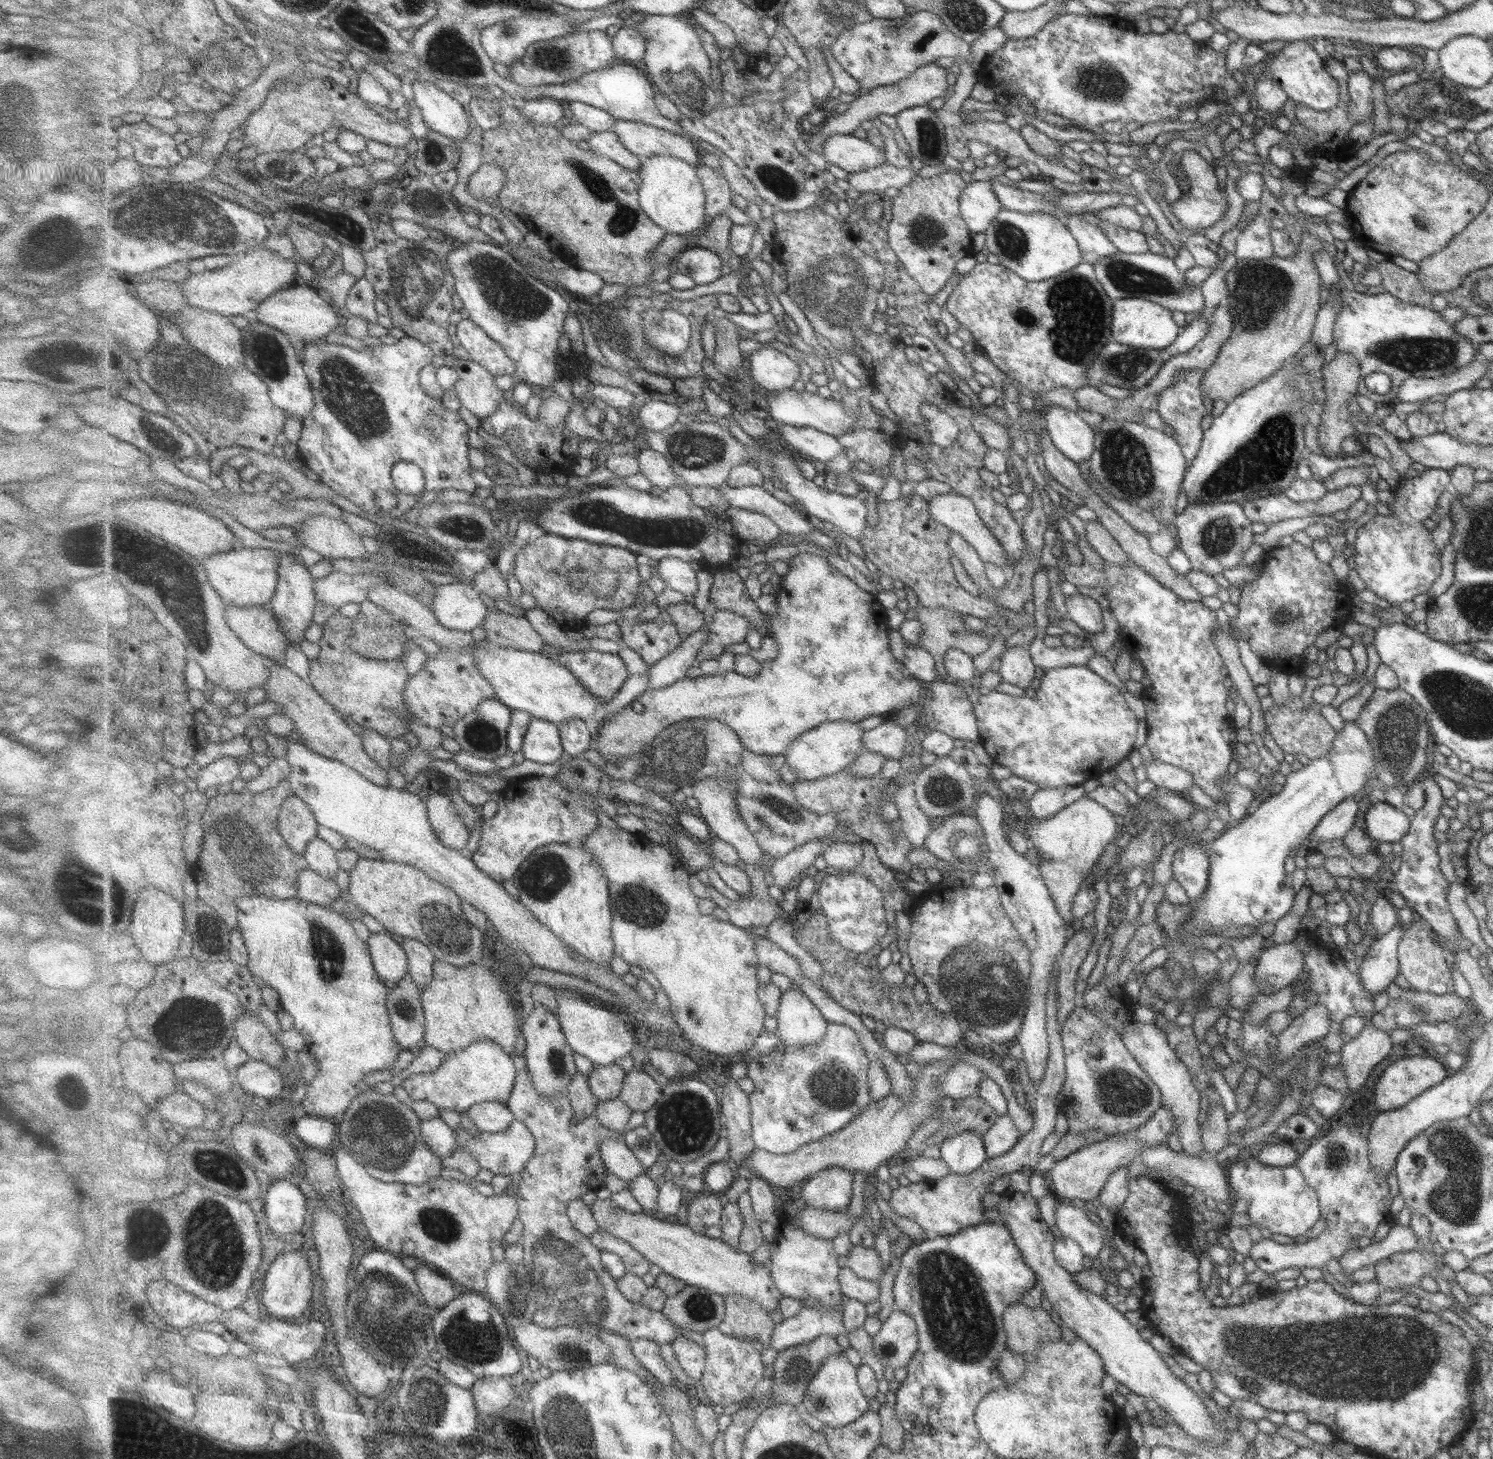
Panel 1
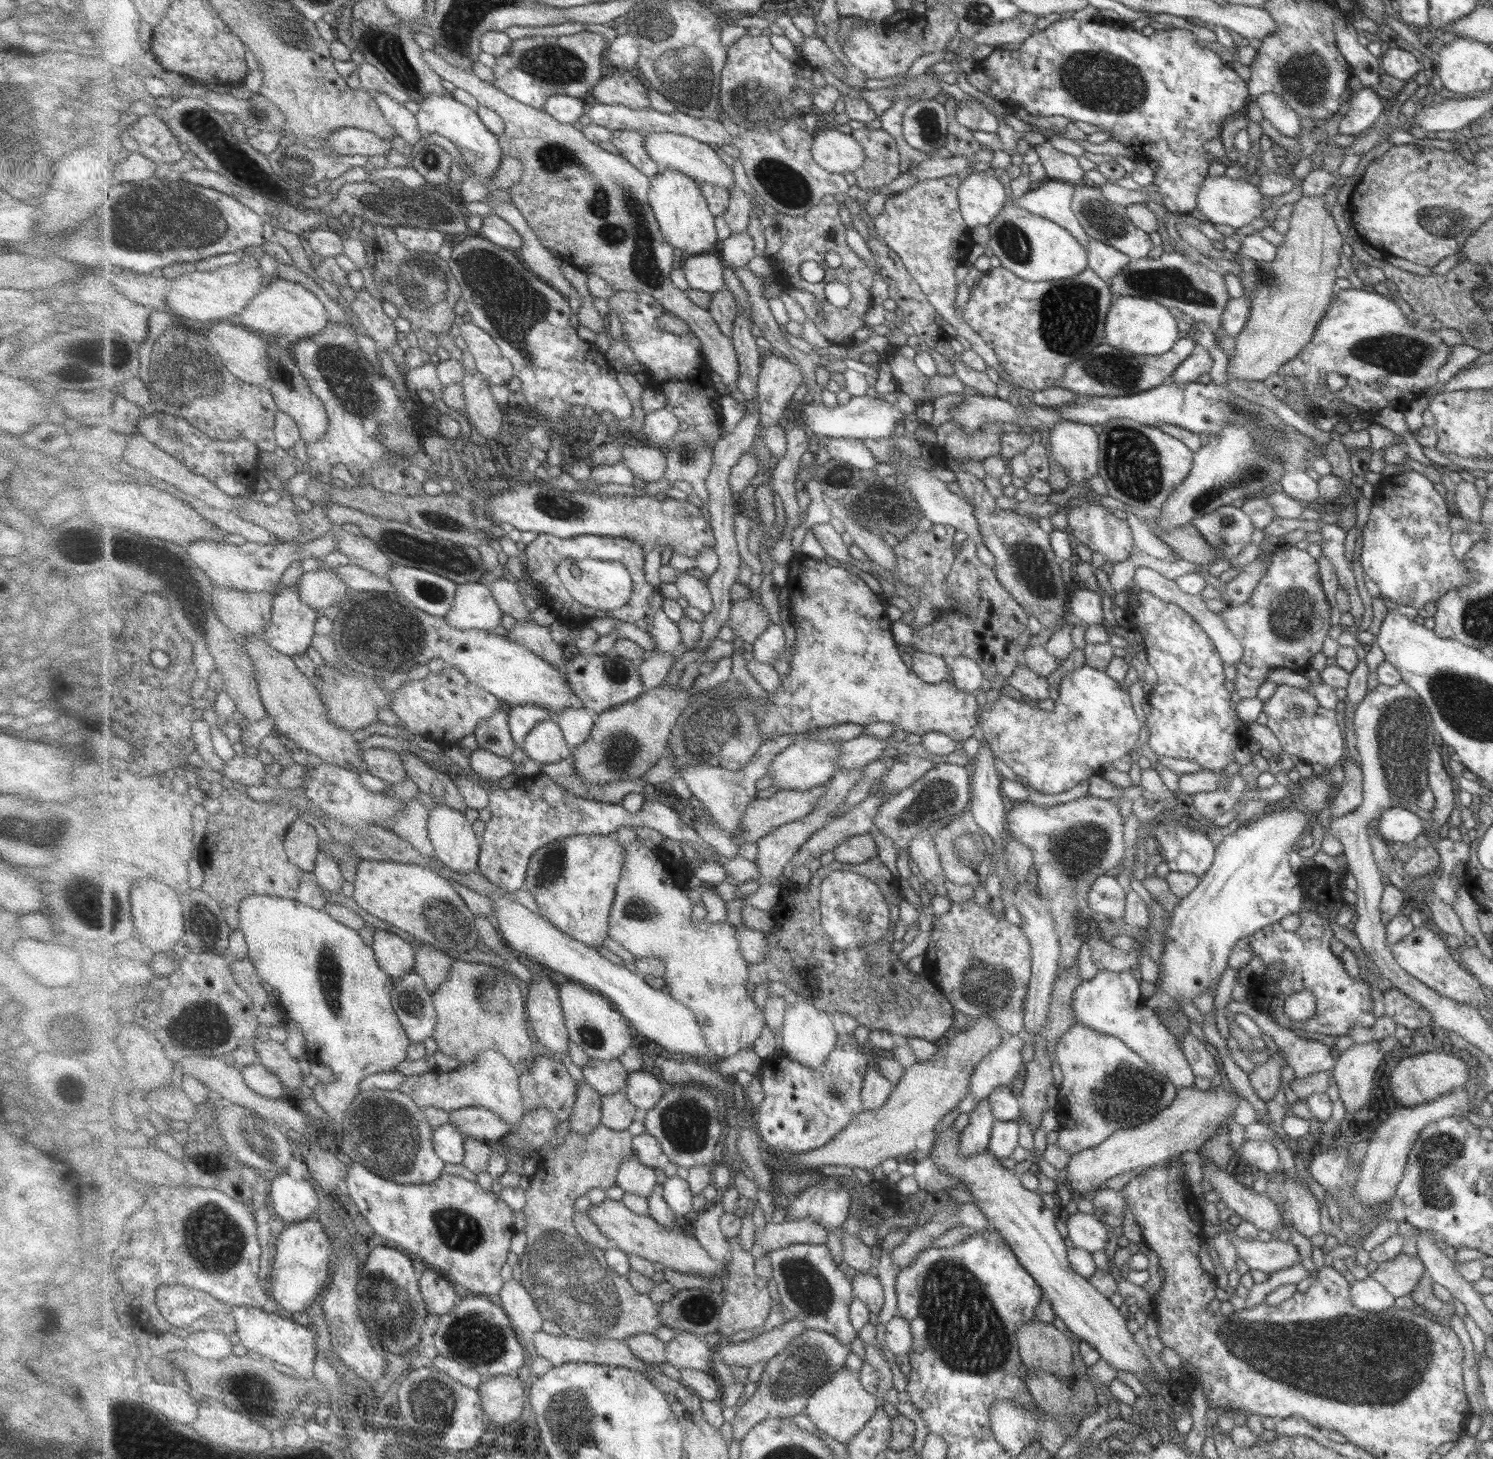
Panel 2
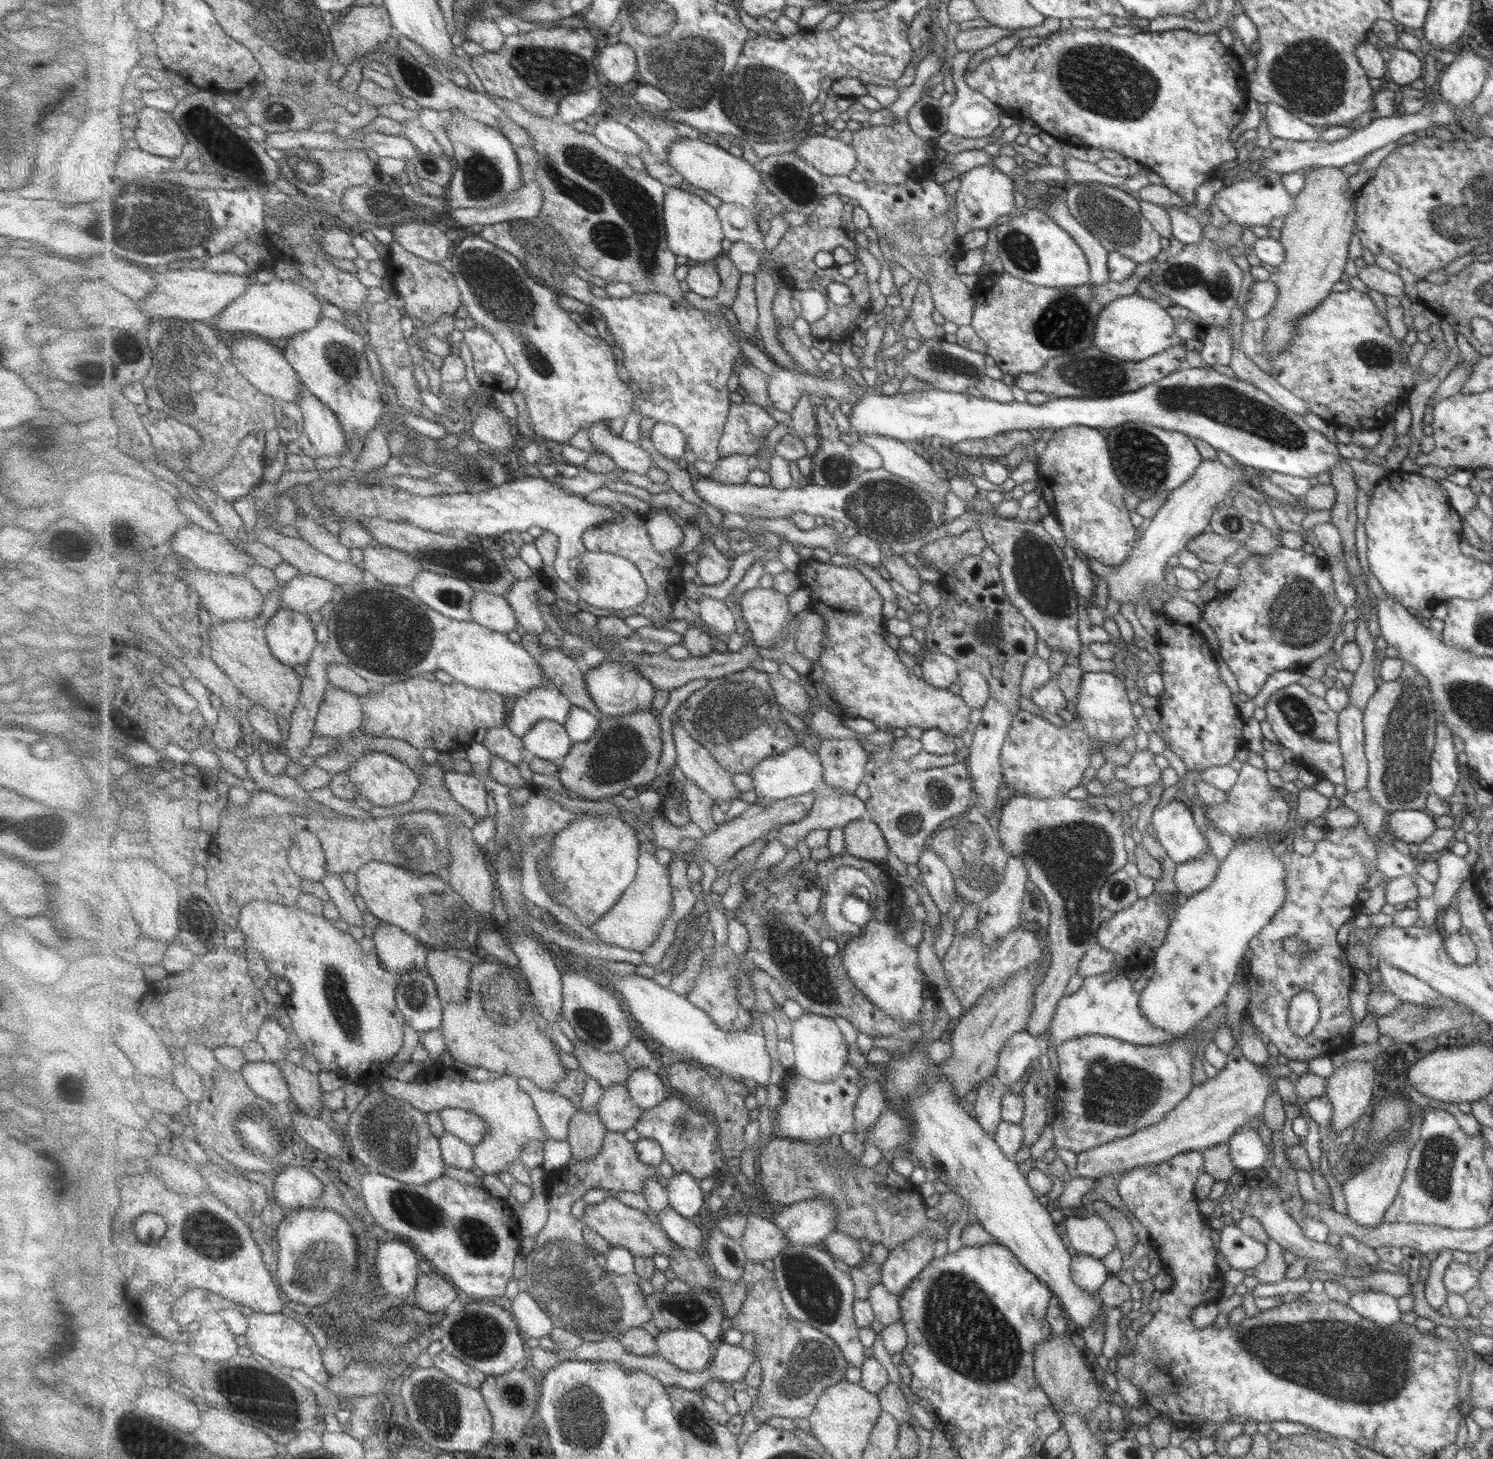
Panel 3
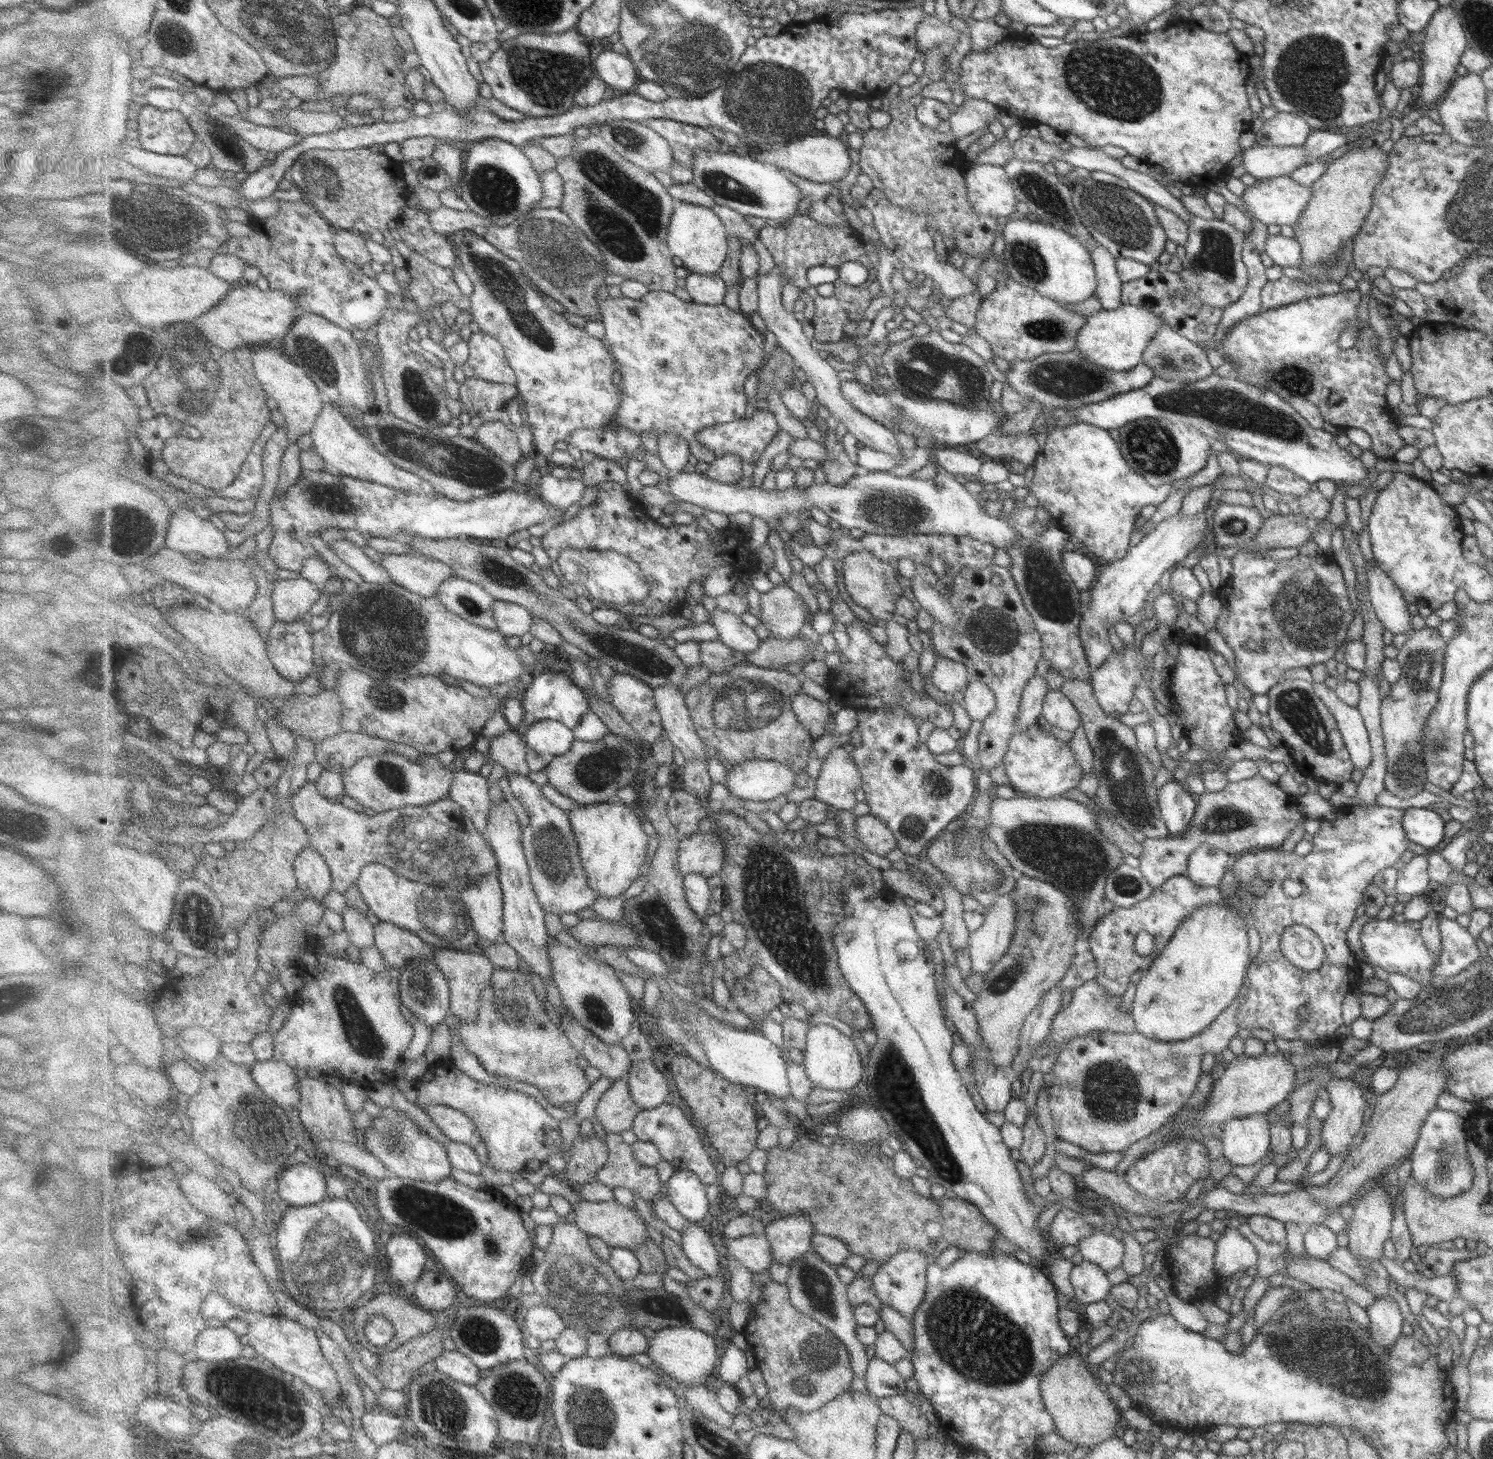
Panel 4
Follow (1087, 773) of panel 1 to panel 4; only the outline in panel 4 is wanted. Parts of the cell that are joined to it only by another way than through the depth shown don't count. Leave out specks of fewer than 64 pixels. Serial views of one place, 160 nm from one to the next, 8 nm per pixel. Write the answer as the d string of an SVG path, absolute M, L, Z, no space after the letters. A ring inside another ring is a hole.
M1123 643L1121 652L1112 650L1101 666L1090 671L1089 684L1100 709L1107 716L1118 720L1118 714L1128 711L1128 702L1134 697L1134 686L1141 684L1145 671L1146 660L1141 651L1131 643ZM1036 724L1024 730L1015 730L1009 740L1009 748L1002 760L1005 776L1011 788L1029 793L1033 797L1048 799L1059 797L1077 786L1082 770L1077 766L1067 742L1058 741L1051 735L1037 729Z

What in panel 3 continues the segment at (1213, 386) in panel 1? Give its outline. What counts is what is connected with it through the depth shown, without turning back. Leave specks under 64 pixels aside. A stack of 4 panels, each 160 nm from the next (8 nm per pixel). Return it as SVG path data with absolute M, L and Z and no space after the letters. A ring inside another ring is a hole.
M1321 167L1305 171L1304 185L1294 196L1292 211L1282 218L1278 241L1283 247L1284 259L1275 266L1277 271L1269 272L1266 279L1275 285L1276 299L1273 308L1264 316L1266 326L1262 331L1261 343L1257 346L1258 355L1265 360L1271 360L1279 350L1287 346L1287 342L1291 342L1291 336L1295 332L1295 322L1299 322L1298 318L1314 309L1331 292L1331 286L1339 282L1343 274L1343 267L1347 260L1347 246L1355 224L1354 197L1357 193L1351 191L1350 195L1347 178L1347 174L1337 167Z

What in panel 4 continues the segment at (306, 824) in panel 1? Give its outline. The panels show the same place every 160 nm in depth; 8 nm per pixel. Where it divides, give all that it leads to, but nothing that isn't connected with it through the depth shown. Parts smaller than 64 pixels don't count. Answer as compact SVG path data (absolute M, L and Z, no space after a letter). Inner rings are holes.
M310 846L299 853L294 862L298 888L303 890L305 898L322 902L323 898L334 888L330 866L319 851Z

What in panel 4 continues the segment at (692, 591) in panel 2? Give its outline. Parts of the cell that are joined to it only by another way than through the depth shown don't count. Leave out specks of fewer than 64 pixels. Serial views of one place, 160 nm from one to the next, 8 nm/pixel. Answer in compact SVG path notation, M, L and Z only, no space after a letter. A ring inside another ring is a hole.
M717 608L709 622L719 629L720 641L730 649L743 652L745 655L759 650L762 639L755 634L753 628L749 628L741 620L739 615Z

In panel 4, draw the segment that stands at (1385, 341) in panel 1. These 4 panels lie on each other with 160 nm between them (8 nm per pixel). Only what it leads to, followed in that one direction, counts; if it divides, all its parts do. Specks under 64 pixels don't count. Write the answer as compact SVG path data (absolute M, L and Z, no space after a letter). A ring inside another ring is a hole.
M1357 288L1341 293L1319 293L1318 296L1305 297L1303 300L1273 310L1260 311L1253 316L1237 322L1225 336L1212 343L1216 348L1221 346L1225 360L1233 365L1233 376L1241 383L1247 383L1261 391L1270 391L1279 399L1289 403L1291 398L1301 398L1313 404L1320 413L1321 419L1336 428L1359 428L1370 436L1370 451L1379 459L1392 459L1393 454L1404 446L1397 432L1395 420L1385 401L1385 389L1391 380L1384 370L1378 352L1378 339L1369 326L1359 327L1356 320L1359 305ZM1345 328L1357 328L1359 341L1349 349L1338 346L1339 334Z

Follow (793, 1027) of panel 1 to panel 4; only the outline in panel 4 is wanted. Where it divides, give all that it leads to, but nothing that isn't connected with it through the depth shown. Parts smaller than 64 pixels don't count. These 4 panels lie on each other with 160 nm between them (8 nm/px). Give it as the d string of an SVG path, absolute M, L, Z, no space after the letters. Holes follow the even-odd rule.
M828 1024L810 1025L803 1056L805 1074L815 1087L850 1092L862 1082L867 1074L866 1068L863 1068L863 1057L861 1058L855 1046L855 1040Z

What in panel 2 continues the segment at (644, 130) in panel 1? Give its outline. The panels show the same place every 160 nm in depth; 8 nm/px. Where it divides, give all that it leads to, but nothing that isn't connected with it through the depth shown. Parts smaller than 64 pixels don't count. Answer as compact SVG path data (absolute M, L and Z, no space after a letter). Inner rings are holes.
M651 132L645 136L645 147L647 152L658 162L661 171L679 170L683 174L690 175L691 178L699 182L711 183L719 188L732 190L736 184L734 168L721 160L717 154L717 148L709 146L704 142L698 142L697 139L687 137L686 135L663 132Z

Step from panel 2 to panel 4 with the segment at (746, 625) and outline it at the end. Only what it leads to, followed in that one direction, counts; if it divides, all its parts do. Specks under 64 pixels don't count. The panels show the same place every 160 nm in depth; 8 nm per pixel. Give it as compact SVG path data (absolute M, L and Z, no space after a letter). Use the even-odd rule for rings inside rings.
M779 584L773 590L761 594L760 610L759 622L767 628L769 637L784 639L799 637L803 626L809 624L810 621L810 617L807 618L809 609L803 601L803 597L787 584Z

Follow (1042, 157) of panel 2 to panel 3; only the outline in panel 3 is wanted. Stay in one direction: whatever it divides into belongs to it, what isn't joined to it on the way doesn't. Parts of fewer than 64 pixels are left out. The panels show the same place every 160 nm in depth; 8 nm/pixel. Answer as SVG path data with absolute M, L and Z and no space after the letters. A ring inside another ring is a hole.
M1068 154L1065 157L1063 168L1067 170L1067 184L1092 182L1124 189L1125 182L1127 182L1127 177L1111 176L1098 169L1093 162L1081 161Z

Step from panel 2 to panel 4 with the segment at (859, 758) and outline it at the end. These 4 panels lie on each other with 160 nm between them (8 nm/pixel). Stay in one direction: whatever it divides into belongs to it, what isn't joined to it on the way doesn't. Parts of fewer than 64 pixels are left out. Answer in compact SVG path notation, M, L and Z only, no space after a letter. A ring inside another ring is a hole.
M838 746L821 766L815 781L814 797L830 808L853 812L858 804L855 790L861 784L861 775L852 752L847 753Z

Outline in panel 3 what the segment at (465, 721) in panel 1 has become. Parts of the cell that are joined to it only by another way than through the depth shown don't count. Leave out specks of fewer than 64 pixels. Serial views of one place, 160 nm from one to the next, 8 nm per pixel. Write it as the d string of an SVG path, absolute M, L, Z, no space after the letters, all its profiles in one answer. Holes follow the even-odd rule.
M495 727L486 730L485 746L496 756L505 762L519 766L523 758L530 757L524 745L524 740L517 736L509 727Z

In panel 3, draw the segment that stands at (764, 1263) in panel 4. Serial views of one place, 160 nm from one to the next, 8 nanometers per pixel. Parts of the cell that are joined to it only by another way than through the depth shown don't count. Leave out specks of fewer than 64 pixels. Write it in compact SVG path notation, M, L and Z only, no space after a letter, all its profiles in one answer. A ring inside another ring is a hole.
M759 1215L748 1217L749 1225L740 1243L746 1257L751 1262L763 1264L774 1258L787 1246L788 1238L774 1223L773 1218L761 1218Z

